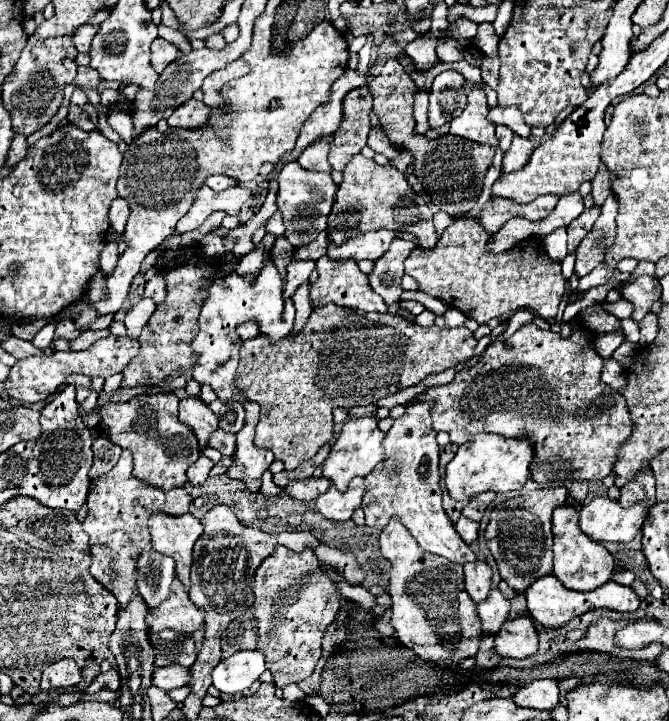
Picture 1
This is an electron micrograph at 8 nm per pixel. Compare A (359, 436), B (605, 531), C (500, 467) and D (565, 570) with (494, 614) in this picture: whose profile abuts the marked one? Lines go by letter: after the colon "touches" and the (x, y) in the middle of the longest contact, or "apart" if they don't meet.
A: apart
B: apart
C: apart
D: apart

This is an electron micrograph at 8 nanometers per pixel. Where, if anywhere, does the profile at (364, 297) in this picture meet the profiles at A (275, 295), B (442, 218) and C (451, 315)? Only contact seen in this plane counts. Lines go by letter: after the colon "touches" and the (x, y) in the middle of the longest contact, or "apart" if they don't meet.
A: apart
B: apart
C: apart

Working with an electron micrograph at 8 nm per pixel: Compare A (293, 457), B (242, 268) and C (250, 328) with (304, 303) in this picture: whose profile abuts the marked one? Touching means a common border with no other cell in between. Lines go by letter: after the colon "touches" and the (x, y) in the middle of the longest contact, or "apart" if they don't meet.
A: touches (305, 323)
B: apart
C: apart

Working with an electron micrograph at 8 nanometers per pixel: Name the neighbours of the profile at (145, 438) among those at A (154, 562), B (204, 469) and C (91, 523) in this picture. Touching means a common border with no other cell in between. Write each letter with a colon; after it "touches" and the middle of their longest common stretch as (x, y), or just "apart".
A: apart
B: touches (189, 467)
C: touches (144, 479)

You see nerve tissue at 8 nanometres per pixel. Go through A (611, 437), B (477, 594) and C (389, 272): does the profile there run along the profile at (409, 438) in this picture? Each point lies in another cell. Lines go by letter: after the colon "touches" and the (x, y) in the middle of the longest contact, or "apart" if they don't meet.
A: touches (429, 412)
B: touches (471, 562)
C: apart

